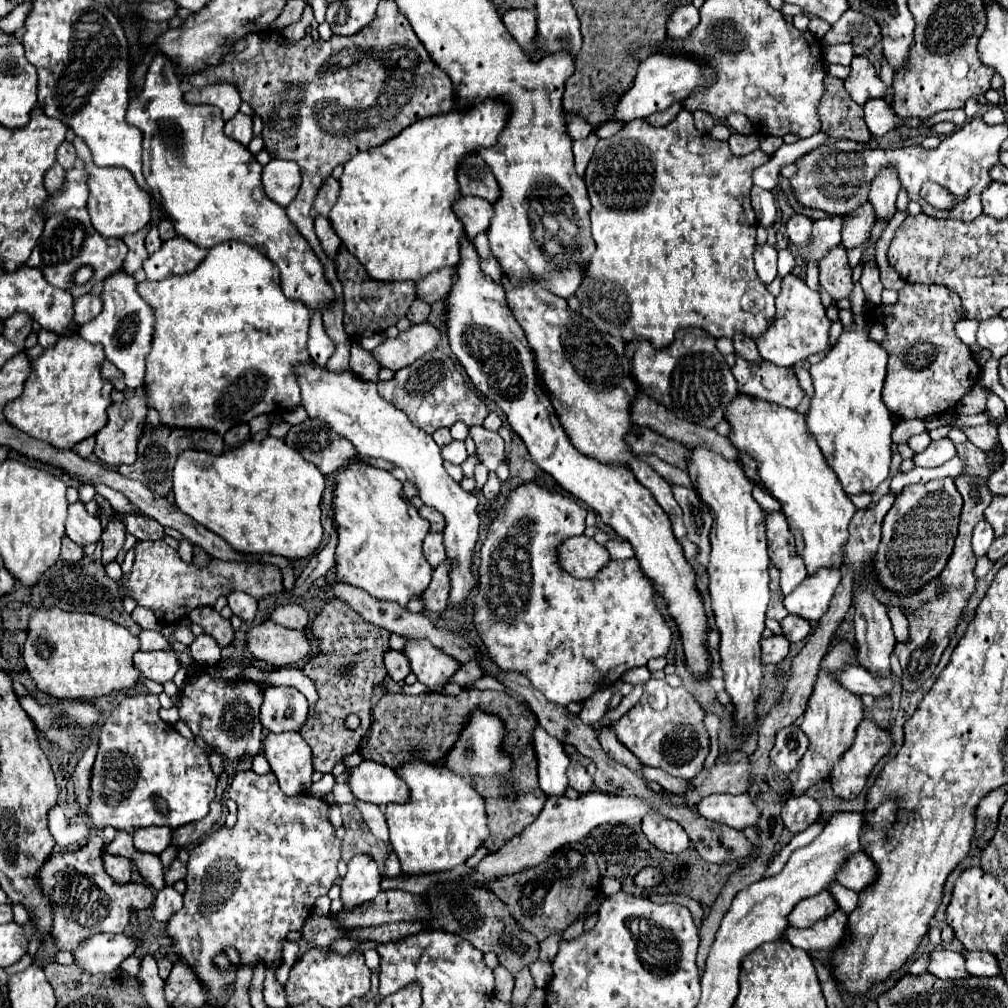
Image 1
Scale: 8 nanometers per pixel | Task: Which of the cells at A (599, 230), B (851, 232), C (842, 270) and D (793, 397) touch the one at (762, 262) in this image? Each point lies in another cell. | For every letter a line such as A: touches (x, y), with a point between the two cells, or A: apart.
A: touches (755, 267)
B: apart
C: apart
D: apart

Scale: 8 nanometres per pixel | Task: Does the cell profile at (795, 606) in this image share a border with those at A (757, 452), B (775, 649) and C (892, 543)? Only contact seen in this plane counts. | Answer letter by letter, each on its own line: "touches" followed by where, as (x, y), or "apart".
A: touches (822, 569)
B: apart
C: apart

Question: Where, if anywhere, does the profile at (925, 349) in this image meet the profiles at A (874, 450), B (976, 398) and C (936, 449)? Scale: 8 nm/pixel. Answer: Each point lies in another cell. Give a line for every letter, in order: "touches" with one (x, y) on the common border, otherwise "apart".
A: touches (884, 378)
B: touches (964, 396)
C: apart

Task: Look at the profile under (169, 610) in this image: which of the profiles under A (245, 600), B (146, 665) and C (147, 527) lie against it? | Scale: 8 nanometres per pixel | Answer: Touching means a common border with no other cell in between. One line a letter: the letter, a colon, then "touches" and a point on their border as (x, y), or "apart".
A: touches (243, 592)
B: apart
C: touches (151, 539)

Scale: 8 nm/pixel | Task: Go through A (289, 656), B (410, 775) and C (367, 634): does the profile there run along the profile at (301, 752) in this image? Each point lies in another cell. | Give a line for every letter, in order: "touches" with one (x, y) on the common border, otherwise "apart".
A: apart
B: apart
C: touches (310, 749)

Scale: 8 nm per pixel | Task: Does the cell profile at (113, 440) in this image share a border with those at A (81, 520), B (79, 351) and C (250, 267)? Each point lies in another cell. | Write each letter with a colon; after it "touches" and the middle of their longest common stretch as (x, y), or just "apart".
A: apart
B: touches (106, 417)
C: touches (144, 397)

